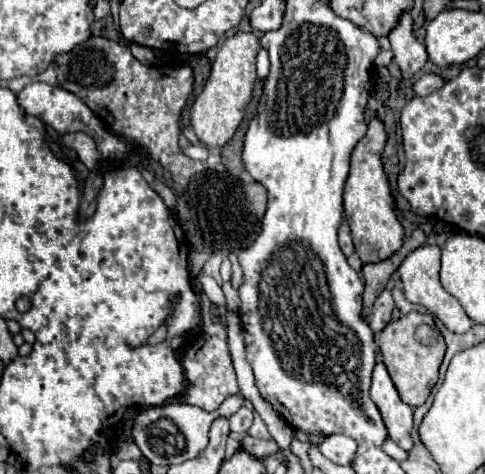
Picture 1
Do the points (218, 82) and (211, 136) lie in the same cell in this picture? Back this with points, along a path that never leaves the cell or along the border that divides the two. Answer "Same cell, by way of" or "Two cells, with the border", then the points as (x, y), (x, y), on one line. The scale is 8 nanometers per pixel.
Same cell, by way of (210, 136)

